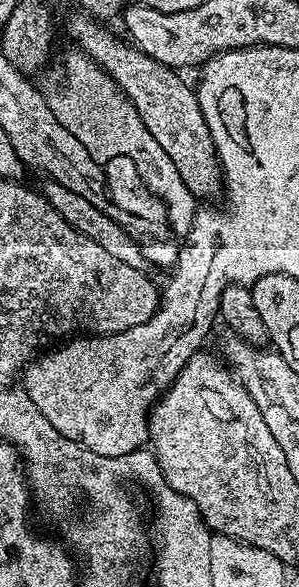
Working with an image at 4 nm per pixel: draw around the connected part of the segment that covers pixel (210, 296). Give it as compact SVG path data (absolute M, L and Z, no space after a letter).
M177 264L174 275L176 278L169 283L168 290L163 290L158 312L148 322L118 334L77 335L27 362L22 373L23 392L50 421L54 431L66 435L66 439L74 439L74 443L95 451L97 455L107 457L130 455L130 451L138 451L149 444L150 410L171 387L188 361L205 348L203 345L208 333L204 329L211 327L212 320L217 320L220 296L228 286L220 279L222 269L183 269Z

